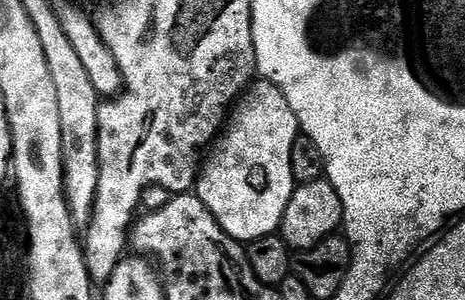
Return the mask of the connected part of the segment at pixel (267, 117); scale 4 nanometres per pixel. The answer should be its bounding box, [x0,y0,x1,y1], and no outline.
[194,80,300,243]

